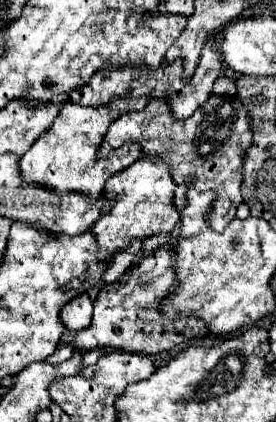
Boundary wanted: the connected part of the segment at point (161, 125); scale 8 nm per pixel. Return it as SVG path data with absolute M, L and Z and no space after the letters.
M211 95L211 99L203 103L199 111L201 113L193 113L187 119L175 119L167 97L151 99L143 111L127 111L113 121L101 143L99 157L109 155L111 149L129 141L141 143L143 155L159 155L165 163L169 163L177 185L197 191L213 189L219 193L213 211L209 213L209 225L217 233L223 233L231 219L235 219L237 205L243 201L241 167L245 151L253 141L253 121L247 107L235 95Z

